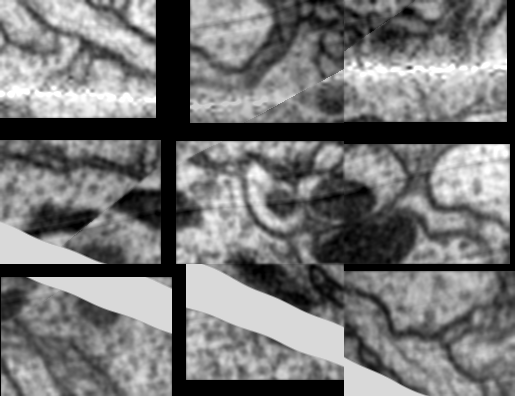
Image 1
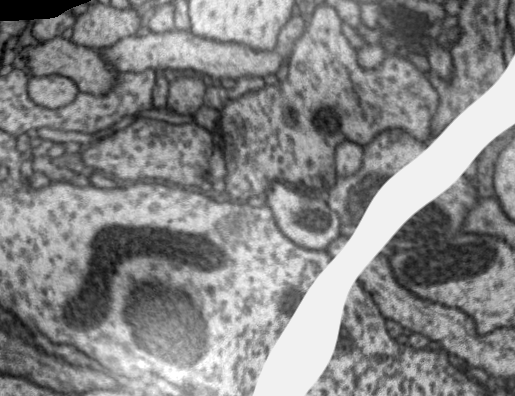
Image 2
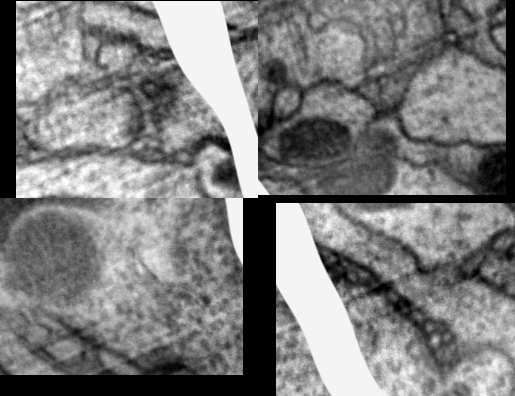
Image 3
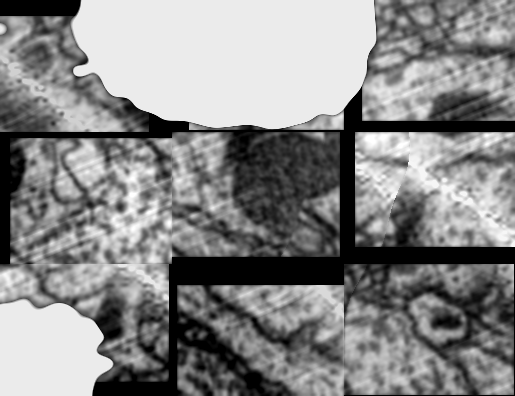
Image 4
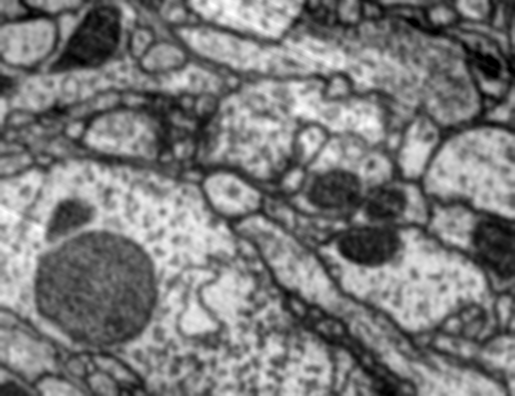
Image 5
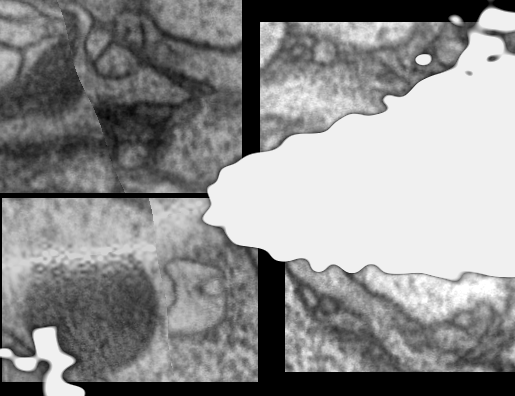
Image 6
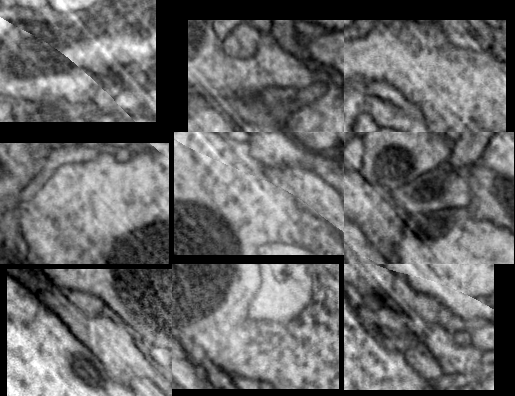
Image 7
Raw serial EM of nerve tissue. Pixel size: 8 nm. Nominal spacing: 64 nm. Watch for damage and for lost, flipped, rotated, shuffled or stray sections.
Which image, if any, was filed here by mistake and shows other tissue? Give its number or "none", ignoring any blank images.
none

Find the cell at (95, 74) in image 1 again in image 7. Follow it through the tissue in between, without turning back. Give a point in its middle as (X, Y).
(242, 42)

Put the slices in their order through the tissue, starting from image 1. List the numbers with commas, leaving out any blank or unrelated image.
1, 2, 3, 4, 5, 6, 7

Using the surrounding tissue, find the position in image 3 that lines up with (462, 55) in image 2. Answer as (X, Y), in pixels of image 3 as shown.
(400, 15)

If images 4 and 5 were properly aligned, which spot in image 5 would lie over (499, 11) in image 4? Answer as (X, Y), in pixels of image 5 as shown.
(120, 118)

